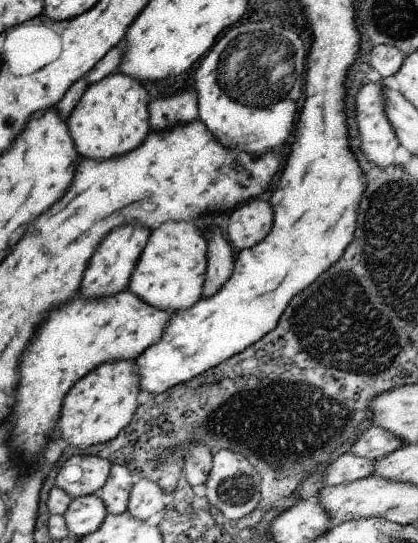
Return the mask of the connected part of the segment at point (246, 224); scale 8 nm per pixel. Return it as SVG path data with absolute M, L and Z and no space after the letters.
M252 199L230 213L226 223L226 235L236 249L248 249L260 243L268 235L270 227L272 227L270 205L260 199Z

